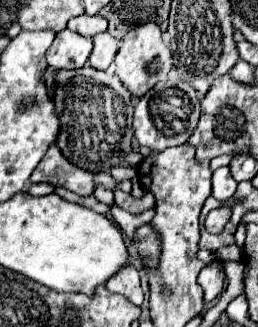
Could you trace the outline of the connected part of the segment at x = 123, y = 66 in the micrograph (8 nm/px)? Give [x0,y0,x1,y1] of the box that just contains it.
[115,23,171,97]

